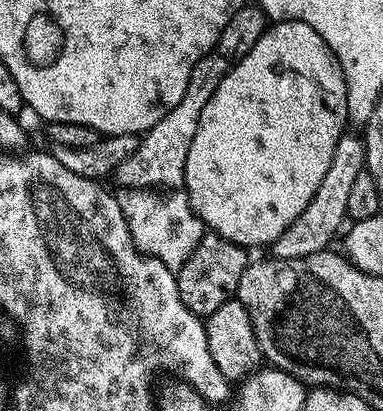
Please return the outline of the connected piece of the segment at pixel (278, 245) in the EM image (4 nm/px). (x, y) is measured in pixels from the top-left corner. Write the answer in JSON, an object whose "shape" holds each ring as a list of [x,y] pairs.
{"shape":[[[342,136],[336,143],[336,151],[332,155],[328,172],[324,174],[324,180],[320,182],[320,187],[316,187],[316,195],[310,200],[308,207],[304,207],[304,211],[300,211],[296,220],[274,241],[272,246],[274,257],[280,259],[307,257],[313,253],[323,252],[329,246],[326,244],[333,239],[334,232],[341,227],[342,221],[347,220],[348,195],[352,192],[352,182],[356,175],[364,172],[365,163],[366,146],[363,138]]]}

